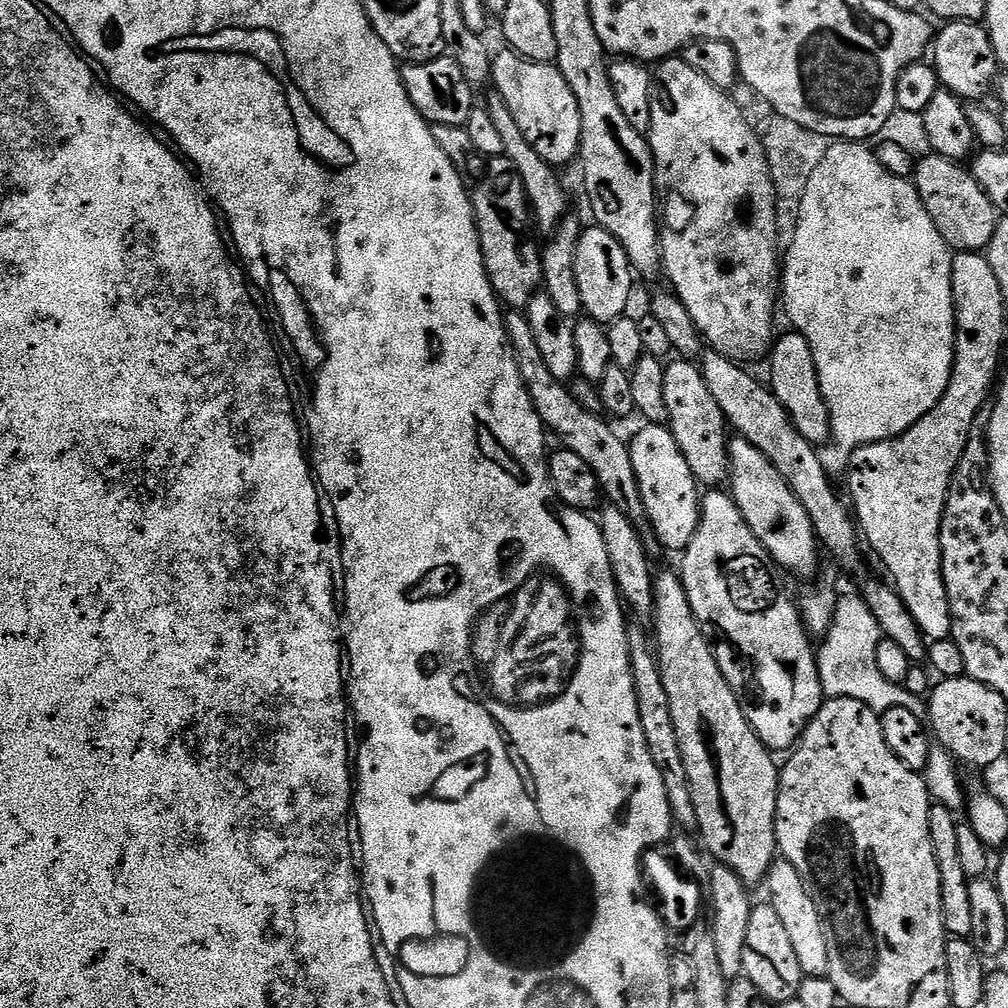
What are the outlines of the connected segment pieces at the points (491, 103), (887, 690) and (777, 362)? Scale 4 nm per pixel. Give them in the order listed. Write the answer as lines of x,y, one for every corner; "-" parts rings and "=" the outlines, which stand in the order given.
494,90
489,91
486,107
490,118
494,121
494,127
498,129
498,135
502,137
503,159
509,160
513,170
518,174
518,178
522,178
522,186
528,195
535,227
541,233
543,233
542,231
545,234
555,232
560,221
566,216
566,212
564,212
566,200
560,180
556,177
557,169
553,165
547,164
538,154
538,150
534,150
534,146
530,146
530,142
526,142
526,137
522,135
518,122
514,122
514,114
510,114
510,106
506,106
506,102
502,102
502,98
=
841,595
837,599
834,618
819,641
816,654
816,665
825,697
854,698
854,702
862,702
862,706
870,706
870,710
878,714
901,708
911,710
922,718
927,717
928,705
921,697
907,692
902,684
886,682
886,678
882,678
882,673
878,670
878,642
881,638
878,618
870,614
870,606
863,595
=
788,330
784,337
777,339
770,349
772,360
772,393
782,402
786,414
794,422
798,434
811,444
824,446
829,443
832,434
832,423
828,417
828,407
820,393
820,383
816,377
814,354
810,354
810,346
806,338
795,330

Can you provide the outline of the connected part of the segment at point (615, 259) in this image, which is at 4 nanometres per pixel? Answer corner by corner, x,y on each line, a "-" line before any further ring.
599,226
591,227
585,227
580,233
580,241
574,254
574,278
578,282
578,294
582,294
583,311
591,319
607,326
629,311
634,269
628,261
622,242
618,242
614,234

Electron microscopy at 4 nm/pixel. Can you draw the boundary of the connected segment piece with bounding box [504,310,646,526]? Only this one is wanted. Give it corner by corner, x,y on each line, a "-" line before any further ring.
509,311
504,318
504,328
508,331
508,342
513,353
518,354
522,382
545,429
551,435
553,432
561,440
559,443
563,447
578,454
578,458
582,458
582,462
586,462
586,466
594,470
603,499
607,503
618,506
618,510
625,512
633,524
643,525
646,513
642,494
638,490
638,478
634,478
634,464
630,458
629,445
620,441
619,434
607,424
608,420
603,415
586,410
581,404
574,402
562,381
550,374
546,362
542,362
542,354
538,354
534,346
534,334
530,331
530,322
523,311

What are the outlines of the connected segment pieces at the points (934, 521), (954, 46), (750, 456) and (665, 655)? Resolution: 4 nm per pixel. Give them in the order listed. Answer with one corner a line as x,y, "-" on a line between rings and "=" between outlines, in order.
978,252
955,253
952,257
952,289
956,307
956,353
946,394
938,398
930,414
918,418
918,422
914,422
914,426
910,426
910,430
906,430
901,436
856,448
846,460
848,492
852,495
851,507
854,509
854,519
859,531
867,547
869,544
876,551
877,558
892,575
891,583
902,598
906,610
910,610
910,618
914,618
914,622
920,627
920,635
928,642
946,640
952,635
952,615
950,602
946,598
940,553
942,514
946,506
948,487
958,466
958,458
962,458
962,450
966,450
968,435
974,426
978,410
986,407
989,401
988,390
991,386
993,389
994,381
997,379
1000,351
1004,348
1006,292
1000,287
998,278
994,278
994,270
990,270
987,255
=
953,20
945,23
944,28
935,33
930,45
930,60
936,70
941,85
959,96
965,102
980,102
984,95
991,93
998,75
996,51
988,37
987,27
983,23
971,24
965,20
=
732,438
726,444
728,450
728,480
730,495
736,501
738,510
750,526
752,533
762,542
764,549
772,555
773,560
785,573
793,572
796,576
810,576
814,572
814,564
818,560
818,541
816,531
810,522
810,514
798,502
794,490
774,470
770,458
762,454
750,442
743,438
=
664,572
661,576
659,573
655,577
652,593
654,651
660,661
662,686
666,686
666,695
670,698
670,715
674,718
674,731
678,733
678,746
682,750
682,762
690,782
696,823
701,829
704,827
704,840
708,843
709,852
707,855
717,856
720,859
717,861
723,867
734,870
734,874
738,874
744,884
763,885
778,852
776,803
780,789
780,768
772,761
773,753
758,738
746,714
742,714
742,706
718,666
712,645
696,621
683,579
677,573
676,576
672,572

